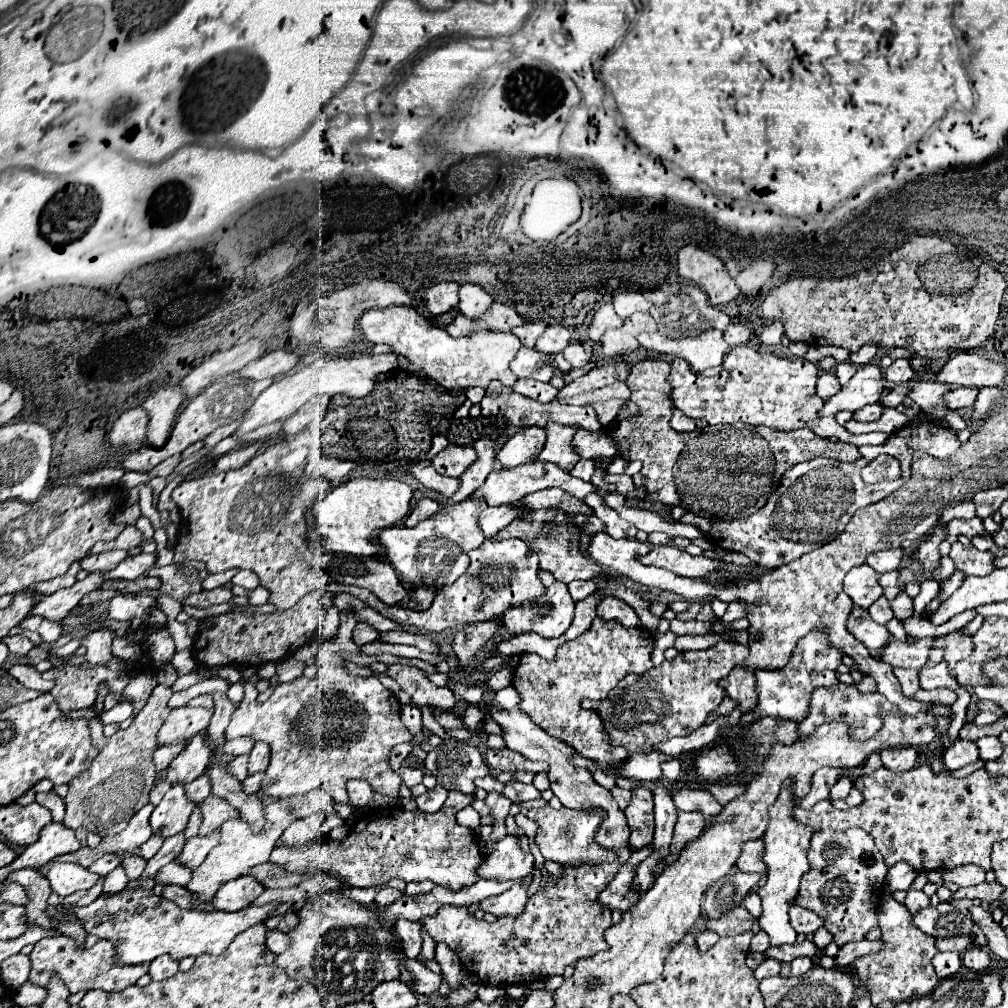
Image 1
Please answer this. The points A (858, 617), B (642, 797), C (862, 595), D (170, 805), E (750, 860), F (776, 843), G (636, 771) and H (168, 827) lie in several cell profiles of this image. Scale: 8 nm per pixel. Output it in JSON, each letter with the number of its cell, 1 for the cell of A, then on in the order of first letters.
{"A":1,"B":2,"C":3,"D":4,"E":5,"F":6,"G":7,"H":4}

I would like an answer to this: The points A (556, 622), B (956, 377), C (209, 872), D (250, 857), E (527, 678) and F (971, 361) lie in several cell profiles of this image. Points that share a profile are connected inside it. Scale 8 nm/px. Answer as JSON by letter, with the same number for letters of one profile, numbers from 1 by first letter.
{"A":1,"B":2,"C":3,"D":3,"E":4,"F":2}

